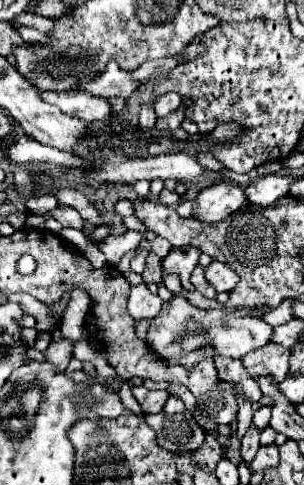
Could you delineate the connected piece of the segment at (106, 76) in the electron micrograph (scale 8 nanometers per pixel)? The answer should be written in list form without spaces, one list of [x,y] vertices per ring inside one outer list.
[[[110,61],[106,71],[100,77],[96,77],[94,81],[82,85],[80,91],[88,91],[92,95],[106,97],[106,99],[108,97],[116,97],[116,95],[126,99],[126,97],[132,95],[132,91],[138,89],[138,85],[140,83],[132,79],[130,71],[122,71],[116,61]]]

